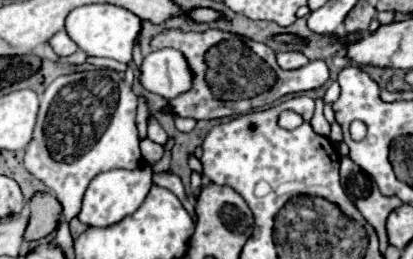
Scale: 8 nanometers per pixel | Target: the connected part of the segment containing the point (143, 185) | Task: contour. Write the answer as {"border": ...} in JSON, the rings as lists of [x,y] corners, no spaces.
{"border":[[[144,165],[140,169],[112,169],[108,173],[100,173],[92,179],[92,185],[88,185],[88,193],[84,195],[84,205],[80,211],[80,221],[90,227],[110,227],[120,223],[124,217],[132,215],[142,201],[146,199],[148,191],[152,189],[154,181],[150,165]]]}

